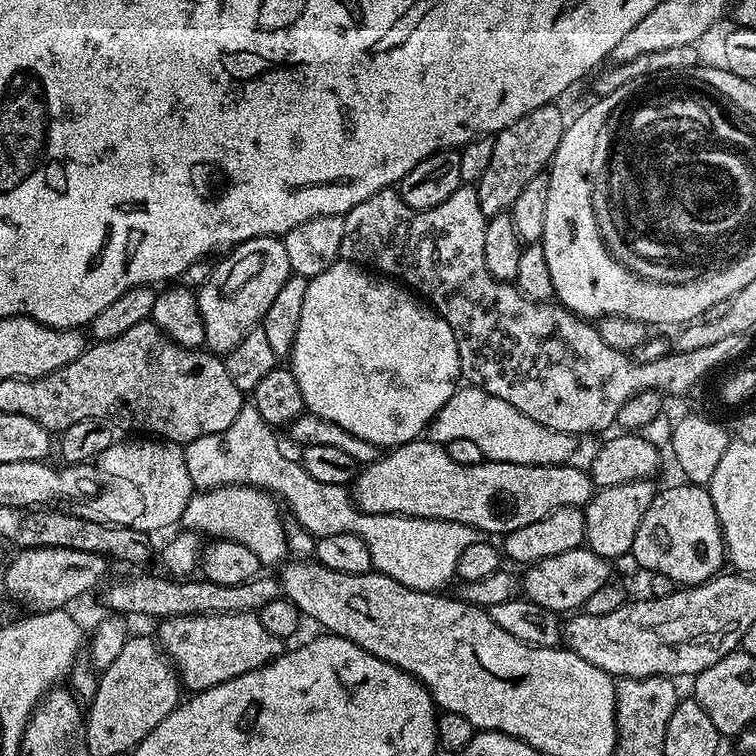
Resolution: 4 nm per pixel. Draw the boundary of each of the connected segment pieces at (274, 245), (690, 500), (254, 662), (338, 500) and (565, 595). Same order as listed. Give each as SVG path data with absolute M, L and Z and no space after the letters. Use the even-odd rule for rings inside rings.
M259 236L235 245L228 256L201 283L196 301L202 314L207 351L227 354L263 321L266 310L274 303L278 290L293 275L286 246L279 236ZM229 255L229 256L228 256Z
M681 483L677 488L661 487L657 491L638 526L638 534L634 534L630 556L649 568L649 573L672 578L678 586L704 584L726 564L724 531L714 510L711 491L698 484Z
M231 612L213 616L169 616L161 619L158 643L172 661L181 685L189 693L204 692L230 678L271 664L286 651L285 641L262 627L254 612Z
M248 402L226 430L194 438L184 445L186 470L190 470L193 489L225 488L228 484L262 488L279 498L283 507L292 511L293 518L312 538L321 540L332 534L358 534L370 550L375 571L423 592L443 589L440 587L455 577L456 564L462 553L482 540L482 534L476 528L464 523L362 512L347 487L330 486L310 478L299 459L292 457L291 460L280 449L272 432L275 432L273 425L258 414L255 404Z
M581 546L574 550L566 550L566 554L554 554L550 558L542 558L536 564L527 565L522 572L522 592L530 602L538 606L546 606L546 610L557 614L572 614L583 609L584 603L594 594L598 594L600 588L605 588L613 579L612 568L607 559L594 554L587 546Z

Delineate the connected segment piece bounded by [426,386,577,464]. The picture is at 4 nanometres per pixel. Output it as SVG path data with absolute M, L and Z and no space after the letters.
M460 386L454 395L438 410L426 429L427 435L436 444L447 446L454 438L467 438L478 445L485 461L497 460L511 464L566 464L576 452L575 435L558 430L550 430L542 422L522 414L510 402L486 394L486 390L471 386Z

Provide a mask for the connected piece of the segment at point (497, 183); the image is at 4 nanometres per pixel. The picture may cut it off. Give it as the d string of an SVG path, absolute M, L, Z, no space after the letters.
M550 103L532 110L530 114L524 115L518 122L495 135L494 155L476 184L479 205L485 216L491 218L511 209L523 186L526 186L530 179L541 175L544 168L551 163L566 127L566 116L563 116L558 107L560 106Z

